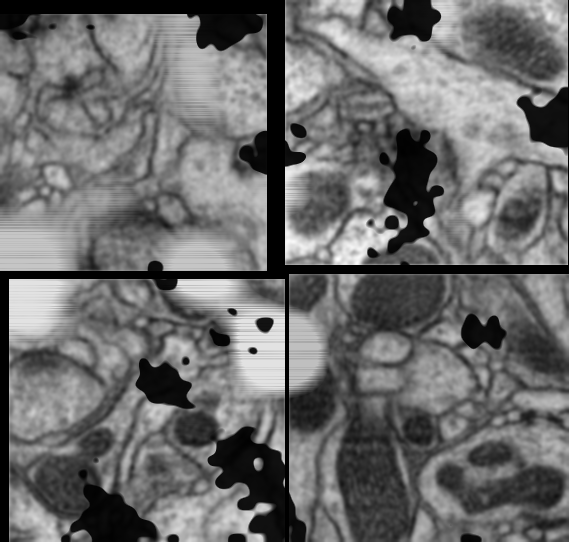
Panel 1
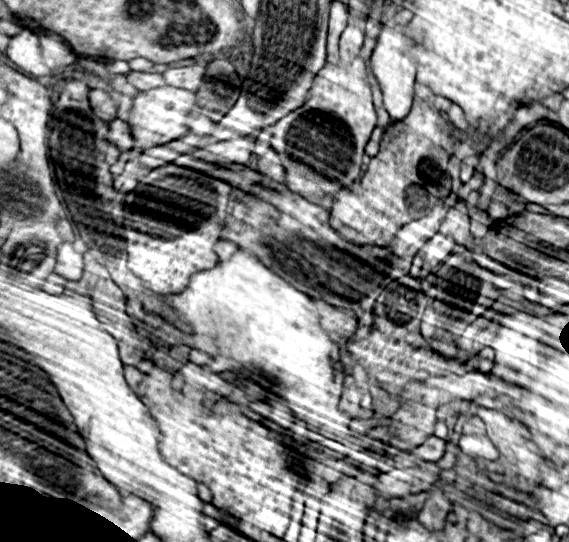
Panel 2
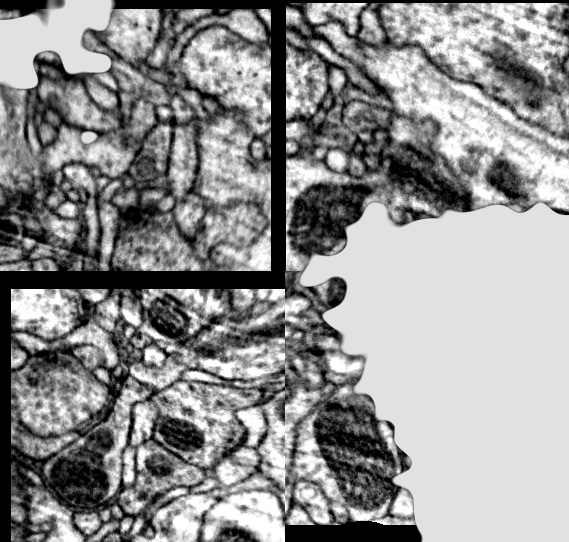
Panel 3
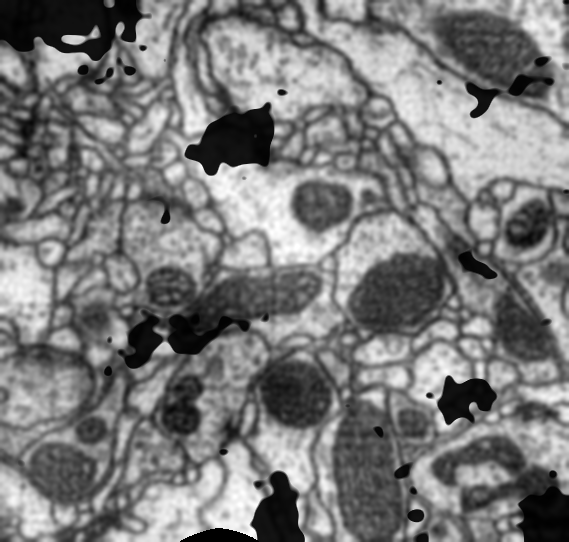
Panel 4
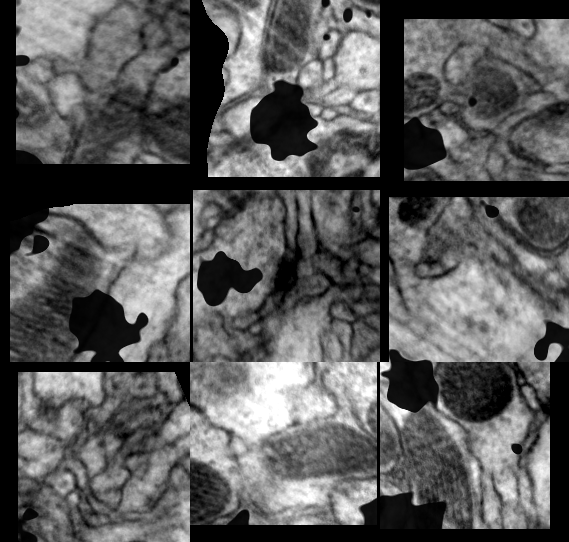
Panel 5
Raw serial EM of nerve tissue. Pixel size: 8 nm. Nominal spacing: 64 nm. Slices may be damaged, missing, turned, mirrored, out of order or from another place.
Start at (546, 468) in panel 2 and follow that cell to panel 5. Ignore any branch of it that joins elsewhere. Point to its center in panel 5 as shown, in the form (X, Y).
(186, 444)

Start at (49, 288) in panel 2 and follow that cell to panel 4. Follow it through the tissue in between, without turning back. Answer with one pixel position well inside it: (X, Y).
(500, 191)

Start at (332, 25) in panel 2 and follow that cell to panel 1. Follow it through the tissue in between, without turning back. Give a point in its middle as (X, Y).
(324, 534)

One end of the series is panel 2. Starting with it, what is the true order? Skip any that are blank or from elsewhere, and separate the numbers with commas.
2, 5, 4, 1, 3

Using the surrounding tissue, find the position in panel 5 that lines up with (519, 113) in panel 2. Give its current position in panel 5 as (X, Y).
(522, 262)

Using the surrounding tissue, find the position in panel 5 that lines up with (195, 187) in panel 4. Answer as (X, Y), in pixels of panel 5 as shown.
(330, 350)

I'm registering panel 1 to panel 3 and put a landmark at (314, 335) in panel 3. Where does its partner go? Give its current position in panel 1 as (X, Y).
(345, 346)

